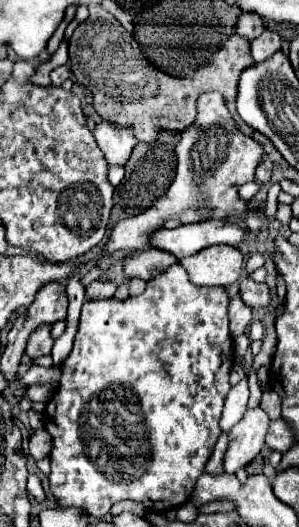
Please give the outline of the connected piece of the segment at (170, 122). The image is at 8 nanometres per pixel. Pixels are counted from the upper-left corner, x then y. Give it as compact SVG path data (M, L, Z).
M83 21L71 35L69 41L71 71L77 81L91 91L97 113L119 125L131 125L139 141L153 141L157 131L183 131L197 117L197 99L207 91L219 91L227 95L227 109L235 117L235 97L237 97L237 77L241 69L253 65L249 53L249 41L233 33L225 45L219 47L213 61L197 69L195 77L179 79L171 77L157 67L153 67L141 53L137 41L131 33L123 29L121 23L109 21Z

